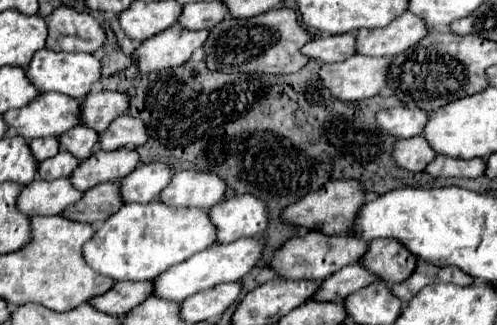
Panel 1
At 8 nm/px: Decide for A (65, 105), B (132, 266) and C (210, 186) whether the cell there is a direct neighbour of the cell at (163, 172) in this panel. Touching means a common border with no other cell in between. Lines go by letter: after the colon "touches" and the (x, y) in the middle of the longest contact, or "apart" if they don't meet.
A: apart
B: touches (141, 202)
C: touches (167, 185)

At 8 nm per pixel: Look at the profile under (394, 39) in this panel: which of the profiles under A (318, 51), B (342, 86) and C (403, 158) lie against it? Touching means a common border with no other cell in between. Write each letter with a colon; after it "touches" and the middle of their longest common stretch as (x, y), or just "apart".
A: touches (356, 42)
B: touches (373, 56)
C: apart

